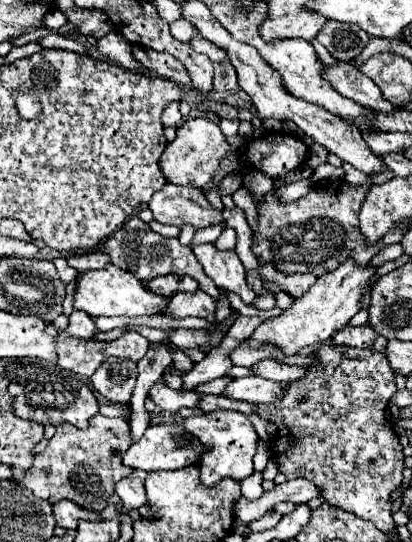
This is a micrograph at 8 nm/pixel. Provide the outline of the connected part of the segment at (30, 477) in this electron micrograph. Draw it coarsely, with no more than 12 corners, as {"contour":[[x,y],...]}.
{"contour":[[96,413],[62,423],[18,485],[52,505],[100,513],[130,425]]}

